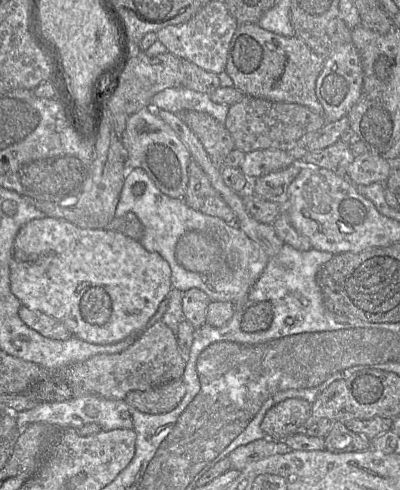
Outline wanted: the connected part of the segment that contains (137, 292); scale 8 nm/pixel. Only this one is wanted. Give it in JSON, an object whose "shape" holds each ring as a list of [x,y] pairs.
{"shape":[[[53,217],[31,220],[20,228],[14,239],[9,267],[11,292],[22,305],[59,320],[72,332],[73,336],[92,344],[113,344],[125,339],[134,332],[145,330],[161,301],[168,296],[172,289],[171,269],[168,262],[160,254],[146,250],[139,241],[118,231],[80,228],[64,219]]]}

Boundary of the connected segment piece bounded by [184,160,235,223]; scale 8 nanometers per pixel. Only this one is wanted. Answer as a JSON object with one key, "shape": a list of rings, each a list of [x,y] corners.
{"shape":[[[194,160],[188,165],[188,186],[184,201],[196,211],[218,217],[226,223],[235,223],[234,212],[213,188],[209,177]]]}

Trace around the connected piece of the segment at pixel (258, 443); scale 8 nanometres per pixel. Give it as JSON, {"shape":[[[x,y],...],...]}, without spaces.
{"shape":[[[262,438],[237,447],[228,455],[228,458],[231,462],[231,468],[241,471],[251,462],[290,451],[292,451],[291,448],[283,440]]]}

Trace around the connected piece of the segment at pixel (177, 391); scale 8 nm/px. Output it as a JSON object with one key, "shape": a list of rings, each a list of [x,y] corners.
{"shape":[[[180,378],[146,391],[131,391],[125,401],[140,412],[162,414],[177,407],[185,392],[185,384]]]}

